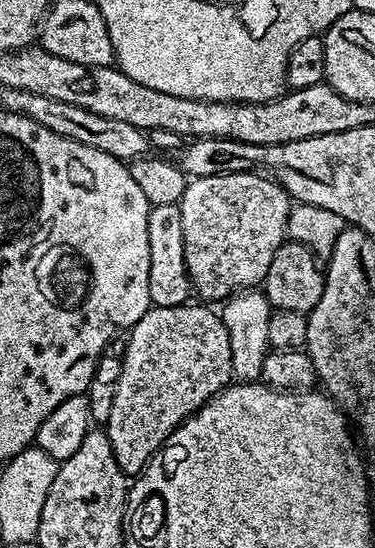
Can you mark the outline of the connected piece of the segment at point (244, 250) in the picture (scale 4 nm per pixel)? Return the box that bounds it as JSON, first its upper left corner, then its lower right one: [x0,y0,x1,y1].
[178,172,292,302]

